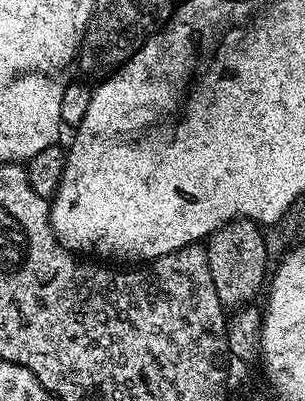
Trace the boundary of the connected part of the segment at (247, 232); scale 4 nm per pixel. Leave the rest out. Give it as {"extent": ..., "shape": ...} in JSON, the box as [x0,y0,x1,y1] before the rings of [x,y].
{"extent":[205,218,267,308],"shape":[[[239,218],[226,222],[207,239],[205,251],[211,278],[215,283],[216,295],[226,308],[239,308],[250,303],[261,284],[263,286],[266,281],[267,250],[261,230],[262,227],[250,218]]]}

